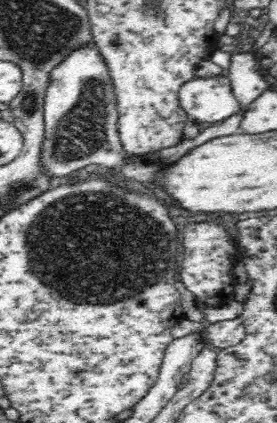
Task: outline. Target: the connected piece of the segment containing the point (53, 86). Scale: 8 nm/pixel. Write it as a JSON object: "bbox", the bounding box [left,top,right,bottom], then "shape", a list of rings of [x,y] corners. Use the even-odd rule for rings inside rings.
{"bbox":[40,46,145,180],"shape":[[[85,46],[69,54],[65,62],[59,64],[51,76],[45,94],[44,139],[41,145],[40,172],[53,178],[65,178],[75,170],[89,164],[99,164],[103,168],[117,167],[125,176],[137,180],[137,174],[145,170],[145,164],[130,164],[124,160],[122,144],[118,135],[118,108],[114,86],[102,56],[93,46]]]}

